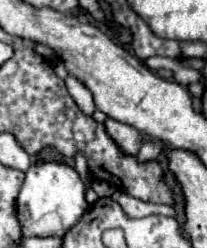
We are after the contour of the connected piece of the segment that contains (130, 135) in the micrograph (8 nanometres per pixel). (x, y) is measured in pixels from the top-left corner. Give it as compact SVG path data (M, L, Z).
M114 119L104 121L108 135L120 145L120 149L128 155L136 155L140 145L142 145L142 133L136 131L134 127L128 127L126 123L116 123Z

